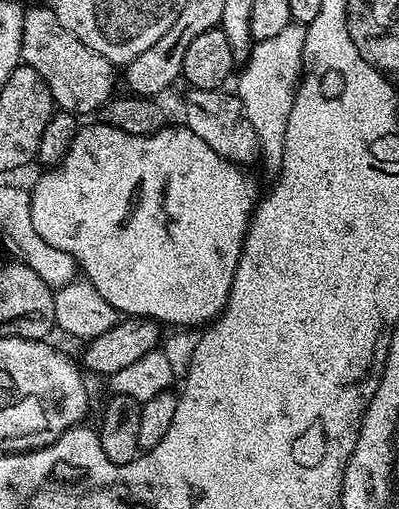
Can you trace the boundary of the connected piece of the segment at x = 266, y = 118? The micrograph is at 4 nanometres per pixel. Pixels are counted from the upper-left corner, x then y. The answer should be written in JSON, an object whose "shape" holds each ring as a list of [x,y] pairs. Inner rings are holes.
{"shape":[[[292,22],[279,35],[255,43],[243,65],[236,93],[245,115],[258,136],[260,163],[270,180],[277,179],[282,171],[284,135],[288,130],[289,113],[295,102],[295,92],[302,75],[302,58],[306,43],[306,26]]]}

